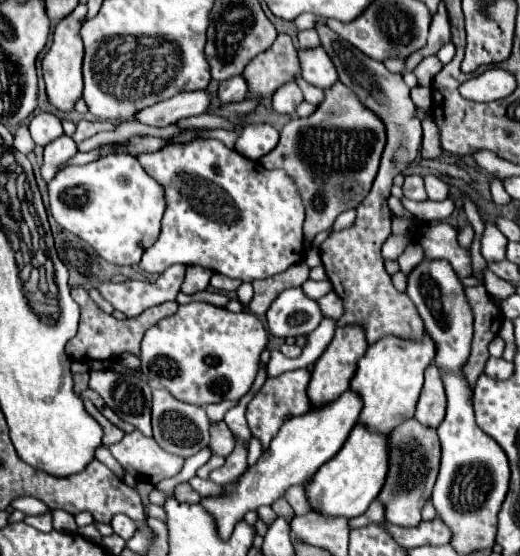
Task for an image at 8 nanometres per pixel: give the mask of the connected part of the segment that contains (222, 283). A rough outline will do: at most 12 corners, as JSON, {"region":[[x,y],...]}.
{"region":[[214,273],[210,287],[226,293],[236,291],[240,279]]}

